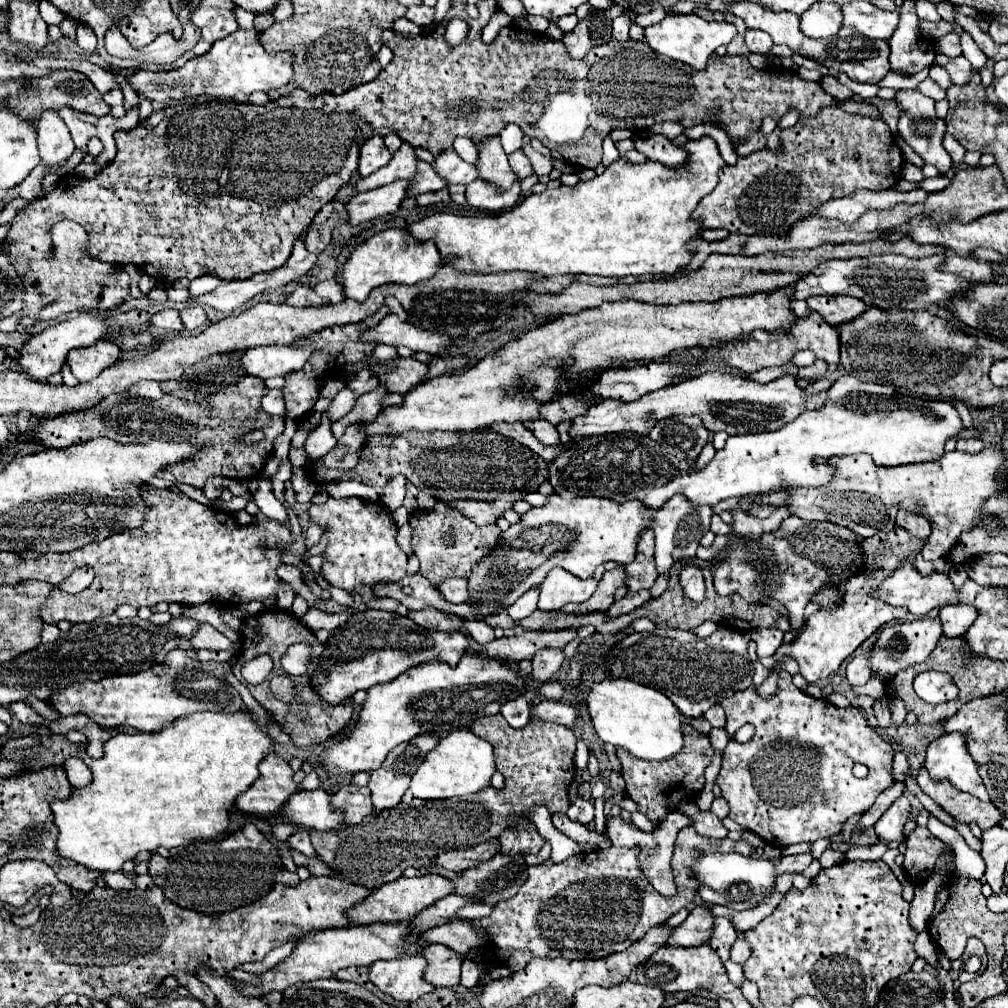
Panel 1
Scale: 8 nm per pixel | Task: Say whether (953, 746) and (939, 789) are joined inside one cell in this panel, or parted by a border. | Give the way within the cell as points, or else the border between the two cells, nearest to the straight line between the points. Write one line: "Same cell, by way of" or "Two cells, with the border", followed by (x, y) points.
Two cells, with the border (924, 765), (931, 778), (950, 780), (950, 783), (955, 788), (968, 792), (986, 803), (990, 803)

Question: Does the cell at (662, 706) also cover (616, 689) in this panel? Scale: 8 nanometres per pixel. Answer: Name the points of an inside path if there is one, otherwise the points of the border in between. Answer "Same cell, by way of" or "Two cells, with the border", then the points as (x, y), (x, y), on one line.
Same cell, by way of (638, 703)

